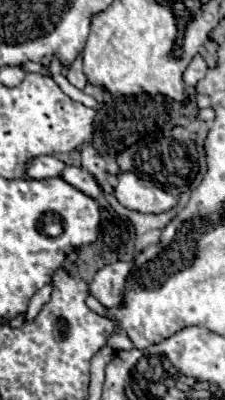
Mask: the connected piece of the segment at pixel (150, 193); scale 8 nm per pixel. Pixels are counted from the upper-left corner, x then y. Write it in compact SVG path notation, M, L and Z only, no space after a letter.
M119 173L119 183L115 187L117 201L133 211L139 213L163 213L175 207L177 199L163 189L155 187L151 181L137 177L135 173Z

